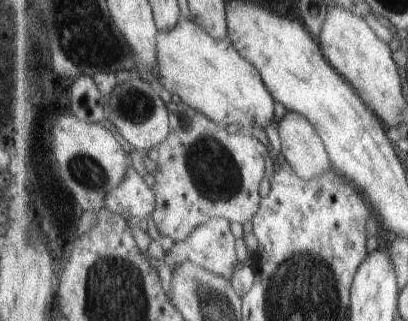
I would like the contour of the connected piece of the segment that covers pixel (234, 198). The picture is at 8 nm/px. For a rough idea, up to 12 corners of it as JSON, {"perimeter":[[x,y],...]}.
{"perimeter":[[171,102],[148,154],[161,234],[254,222],[271,149]]}

